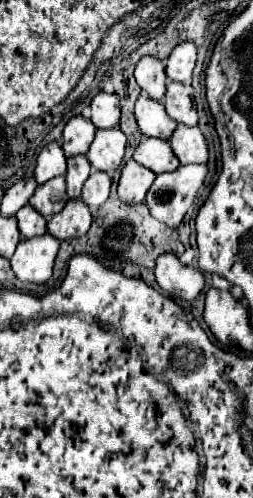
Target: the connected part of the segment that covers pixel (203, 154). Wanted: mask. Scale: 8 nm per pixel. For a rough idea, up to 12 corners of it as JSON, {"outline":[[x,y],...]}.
{"outline":[[179,124],[169,142],[181,164],[205,164],[199,128]]}

